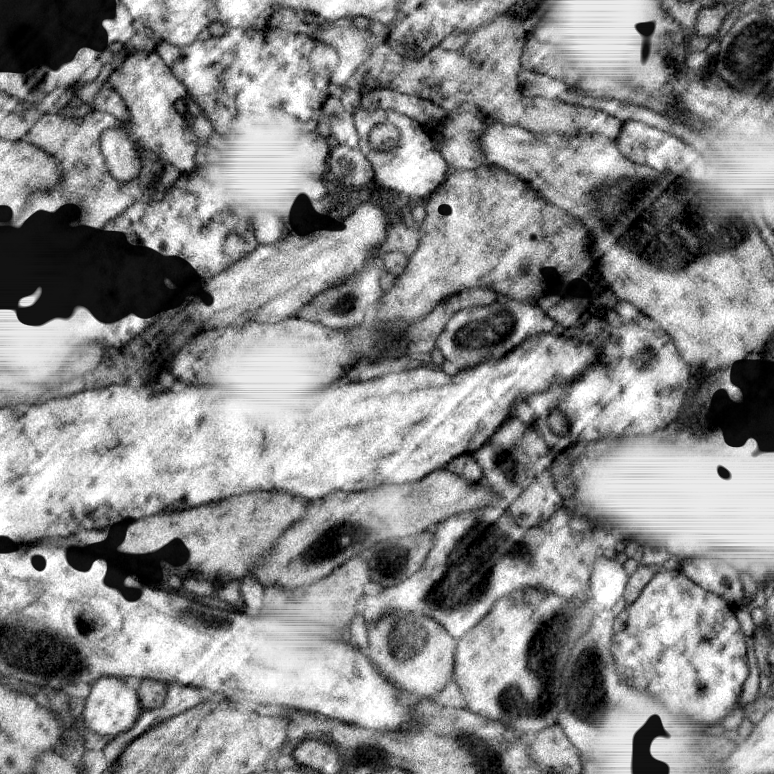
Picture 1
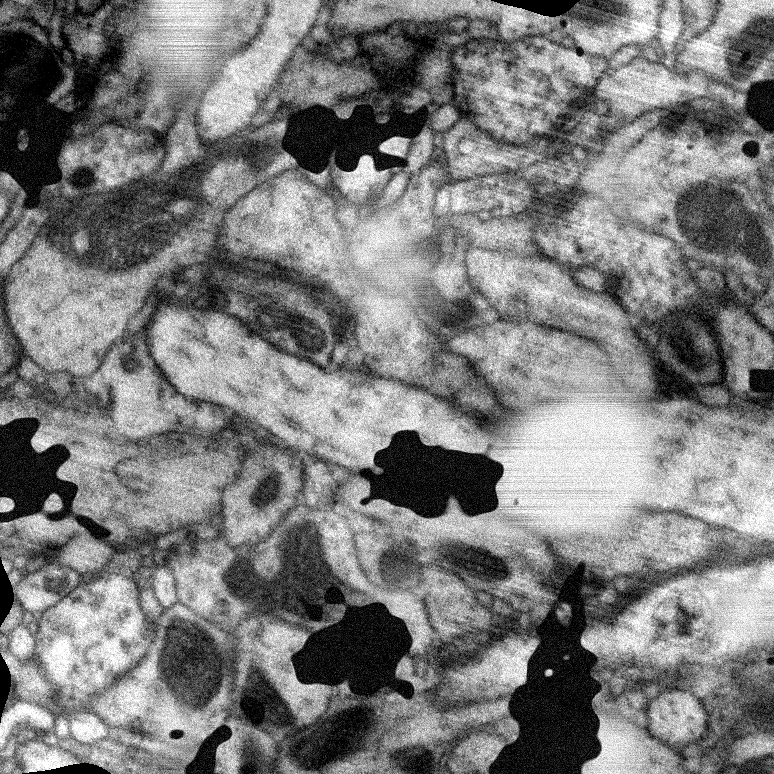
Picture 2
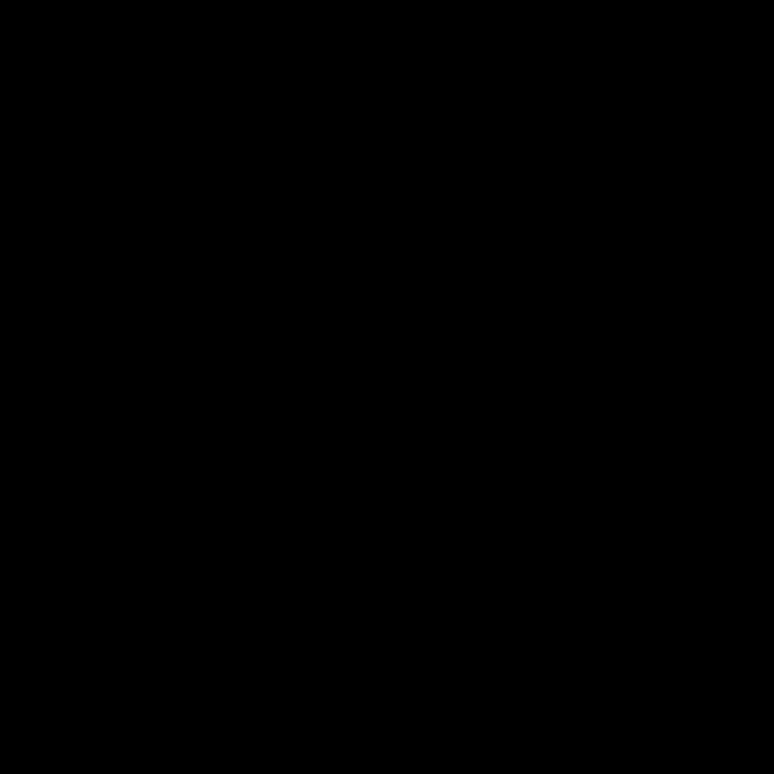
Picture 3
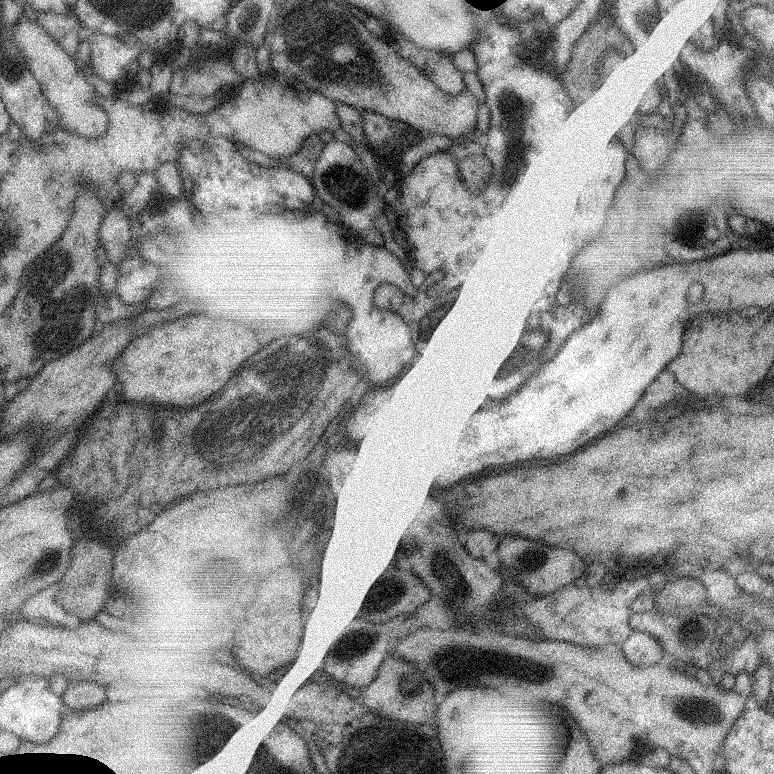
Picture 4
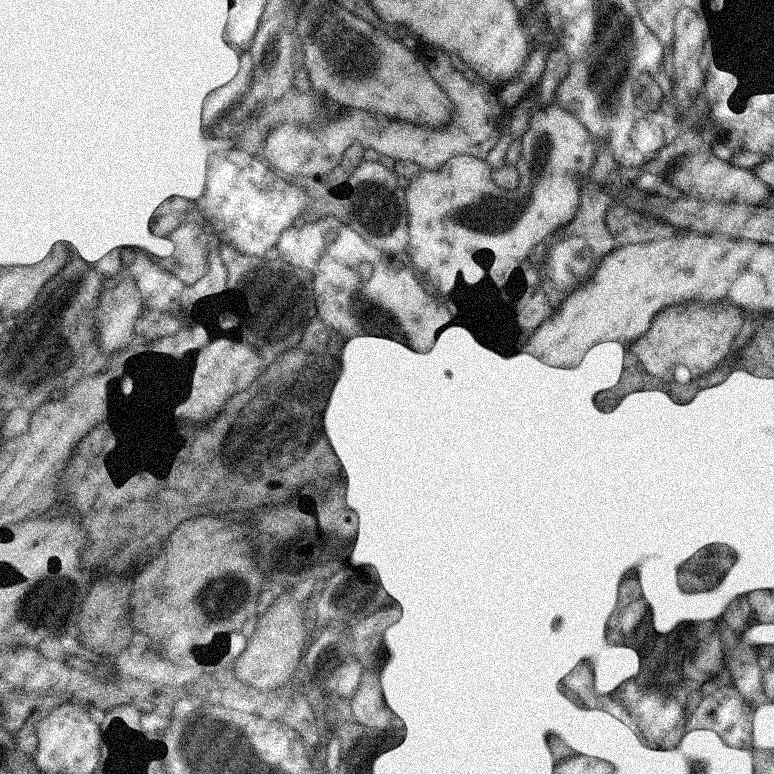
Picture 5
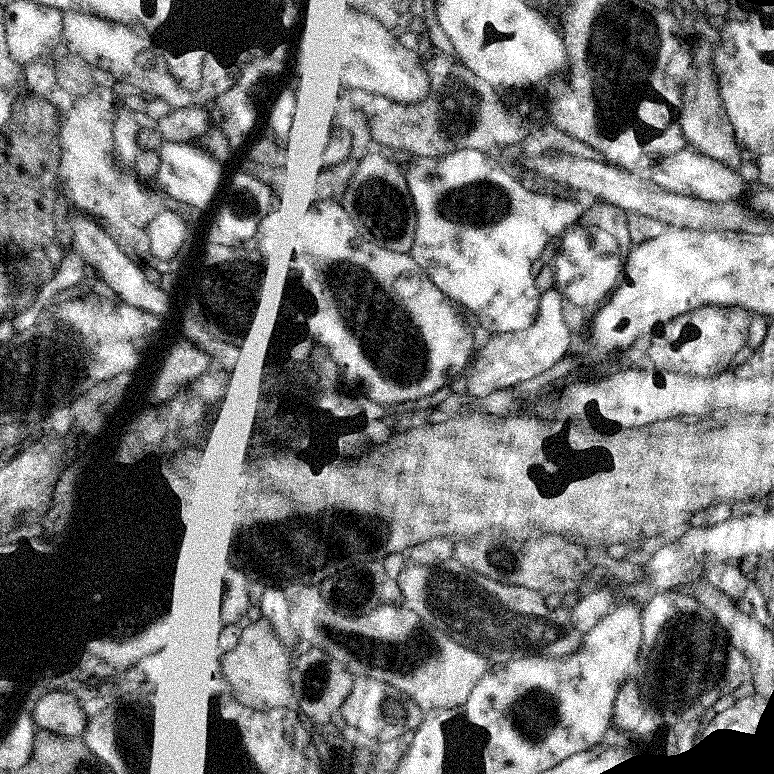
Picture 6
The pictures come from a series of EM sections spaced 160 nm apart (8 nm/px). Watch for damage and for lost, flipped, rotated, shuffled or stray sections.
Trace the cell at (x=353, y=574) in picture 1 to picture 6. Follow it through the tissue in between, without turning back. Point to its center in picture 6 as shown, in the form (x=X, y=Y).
(x=256, y=669)

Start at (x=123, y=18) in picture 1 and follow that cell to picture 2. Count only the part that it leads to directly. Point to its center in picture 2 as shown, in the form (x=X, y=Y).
(x=671, y=20)

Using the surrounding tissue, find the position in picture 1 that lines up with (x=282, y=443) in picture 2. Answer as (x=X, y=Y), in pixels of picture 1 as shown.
(x=491, y=443)

